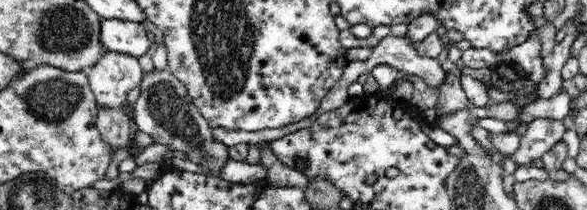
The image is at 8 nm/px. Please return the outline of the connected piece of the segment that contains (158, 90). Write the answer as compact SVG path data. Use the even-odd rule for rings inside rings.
M169 67L143 73L139 87L140 96L134 103L133 116L138 129L151 135L157 143L167 145L175 154L200 164L207 175L219 175L230 159L229 149L213 138L212 127L199 113L186 87L170 73Z

